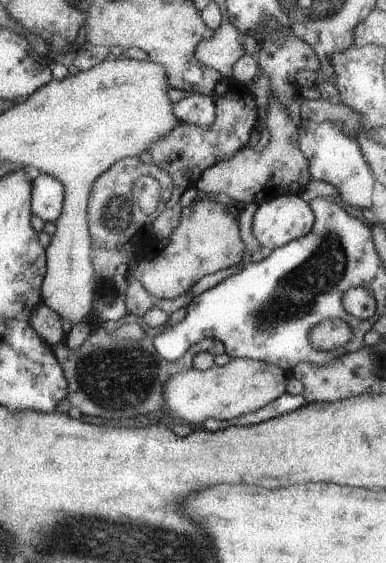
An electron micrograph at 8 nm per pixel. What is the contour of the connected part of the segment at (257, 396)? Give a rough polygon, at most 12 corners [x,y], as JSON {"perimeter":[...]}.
{"perimeter":[[243,357],[172,376],[165,412],[234,419],[287,392],[289,373]]}

